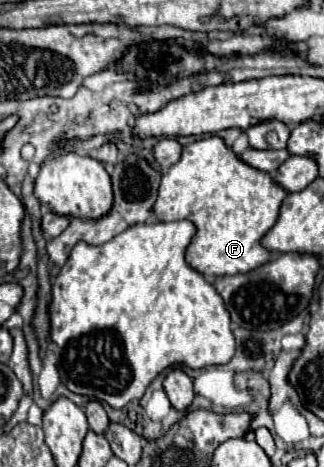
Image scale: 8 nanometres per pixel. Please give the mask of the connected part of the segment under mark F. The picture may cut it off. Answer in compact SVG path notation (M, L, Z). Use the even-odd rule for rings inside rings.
M210 135L186 145L182 151L182 159L162 175L162 185L158 189L154 213L156 213L156 221L190 219L196 225L198 231L186 251L186 261L204 277L214 279L224 275L248 273L270 261L272 253L264 249L260 241L278 221L280 205L286 195L288 193L272 179L270 173L250 167L224 143L222 137Z

